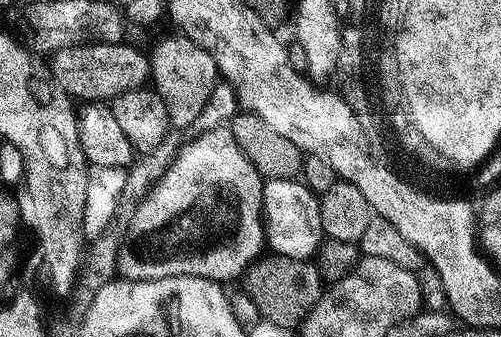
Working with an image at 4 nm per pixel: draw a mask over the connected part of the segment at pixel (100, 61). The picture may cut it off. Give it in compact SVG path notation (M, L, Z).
M129 43L118 45L71 45L50 57L53 78L72 99L80 103L108 103L112 98L131 89L142 89L149 84L152 63L147 52L139 53Z

